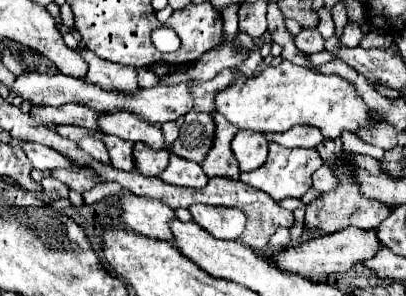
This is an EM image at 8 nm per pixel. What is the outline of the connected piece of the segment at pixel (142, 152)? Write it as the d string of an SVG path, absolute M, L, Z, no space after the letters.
M136 142L136 146L134 146L134 160L138 160L140 174L158 176L168 166L168 158L170 158L168 148L154 150L154 148L146 146L144 142Z

